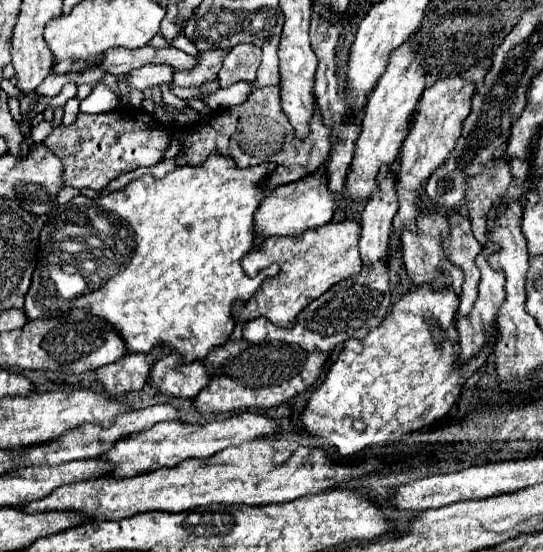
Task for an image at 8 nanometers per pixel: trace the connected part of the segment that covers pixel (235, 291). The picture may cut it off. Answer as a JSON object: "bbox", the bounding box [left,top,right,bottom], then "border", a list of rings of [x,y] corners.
{"bbox":[23,155,281,363],"border":[[[211,155],[205,163],[183,165],[173,173],[165,175],[163,179],[157,179],[153,175],[141,175],[123,189],[113,191],[105,197],[77,195],[65,205],[55,205],[47,215],[45,225],[51,219],[51,215],[65,215],[65,225],[57,223],[57,229],[49,231],[53,235],[53,241],[49,243],[51,247],[41,247],[41,251],[79,253],[83,249],[89,249],[101,263],[107,265],[109,273],[105,273],[103,281],[97,283],[101,287],[93,287],[93,291],[87,291],[85,295],[75,297],[71,301],[55,299],[55,295],[51,297],[49,279],[47,275],[39,273],[39,283],[33,285],[25,299],[23,309],[27,317],[53,317],[63,311],[69,311],[69,307],[85,307],[93,311],[93,315],[113,323],[125,339],[127,351],[131,353],[149,353],[155,345],[167,345],[169,349],[181,353],[187,363],[207,357],[213,349],[227,343],[233,333],[233,303],[247,303],[259,289],[261,281],[265,277],[277,275],[281,269],[275,263],[267,269],[261,269],[255,277],[249,277],[241,267],[243,255],[251,251],[257,237],[253,215],[257,207],[263,203],[263,199],[269,195],[269,187],[265,187],[265,181],[275,171],[275,163],[263,165],[241,169],[231,157]]]}

